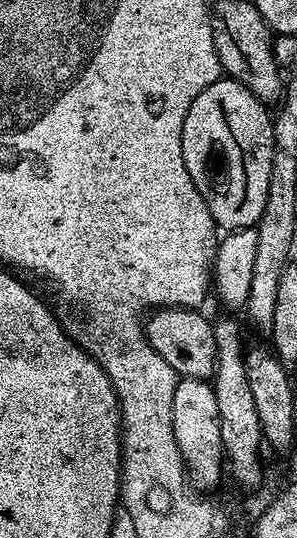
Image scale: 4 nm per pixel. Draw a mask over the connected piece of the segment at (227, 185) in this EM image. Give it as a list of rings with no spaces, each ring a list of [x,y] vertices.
[[[223,77],[212,85],[208,85],[208,89],[204,89],[204,93],[200,93],[200,97],[196,97],[192,101],[192,105],[188,109],[188,117],[184,117],[182,152],[184,153],[184,165],[188,169],[188,177],[192,177],[196,189],[204,197],[215,224],[226,231],[239,231],[245,227],[254,227],[264,213],[264,201],[268,201],[268,177],[272,177],[272,157],[274,156],[274,120],[271,112],[266,111],[269,111],[267,104],[257,99],[240,81]]]

